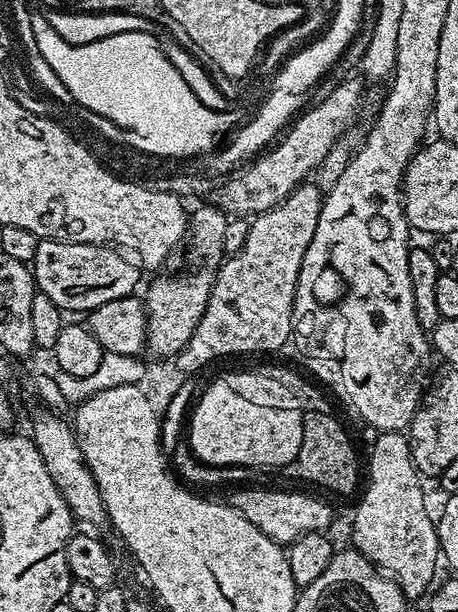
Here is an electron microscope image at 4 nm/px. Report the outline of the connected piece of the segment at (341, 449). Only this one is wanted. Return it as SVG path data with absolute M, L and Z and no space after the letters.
M319 411L311 413L303 412L300 418L300 451L296 459L291 461L288 469L292 471L302 481L311 481L314 485L319 485L322 489L331 489L334 493L350 493L354 488L357 490L360 485L360 473L358 477L358 453L354 450L354 445L350 442L350 437L346 434L346 429L335 418L333 412L325 414Z

